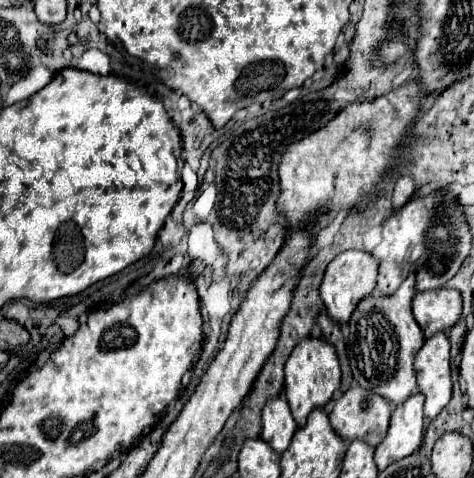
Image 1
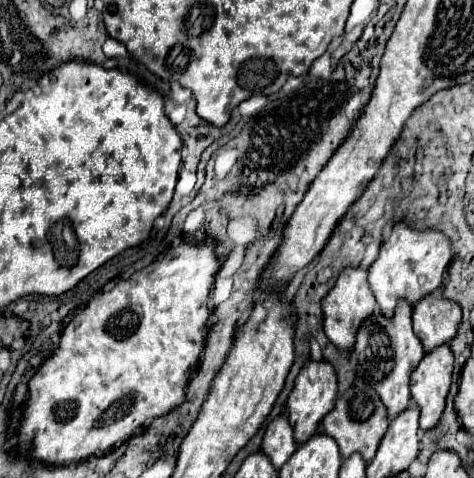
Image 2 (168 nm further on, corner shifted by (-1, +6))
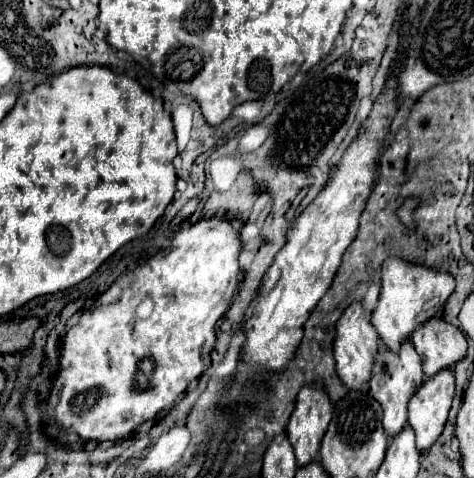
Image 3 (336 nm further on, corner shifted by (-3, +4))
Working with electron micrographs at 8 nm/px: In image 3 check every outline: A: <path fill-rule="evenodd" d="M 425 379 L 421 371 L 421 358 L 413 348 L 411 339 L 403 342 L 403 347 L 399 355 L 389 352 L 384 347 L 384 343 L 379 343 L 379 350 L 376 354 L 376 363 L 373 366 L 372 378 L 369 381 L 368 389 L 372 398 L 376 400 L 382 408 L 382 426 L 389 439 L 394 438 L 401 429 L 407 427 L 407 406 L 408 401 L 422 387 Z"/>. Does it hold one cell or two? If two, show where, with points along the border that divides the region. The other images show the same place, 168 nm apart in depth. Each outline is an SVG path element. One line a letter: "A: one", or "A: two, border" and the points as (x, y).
A: one

